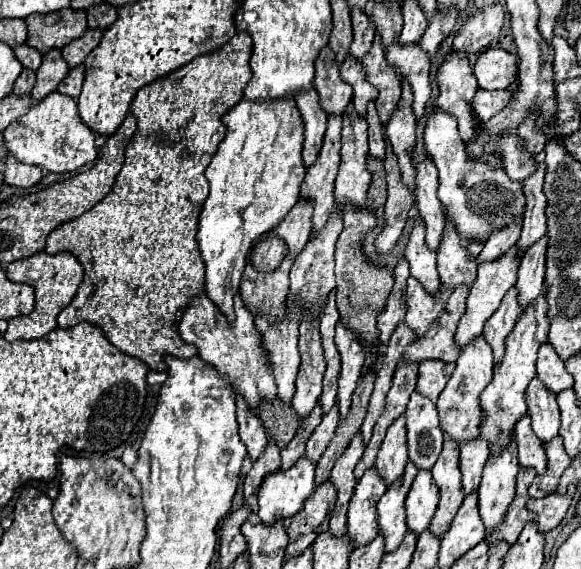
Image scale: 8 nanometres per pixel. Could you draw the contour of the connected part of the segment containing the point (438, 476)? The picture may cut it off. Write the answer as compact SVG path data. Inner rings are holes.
M445 435L443 451L437 459L437 463L431 469L433 479L441 491L441 501L437 505L437 511L431 521L433 535L443 535L447 527L451 525L451 519L455 517L455 511L459 509L459 503L463 503L463 485L461 485L461 471L459 471L459 447L457 441Z

